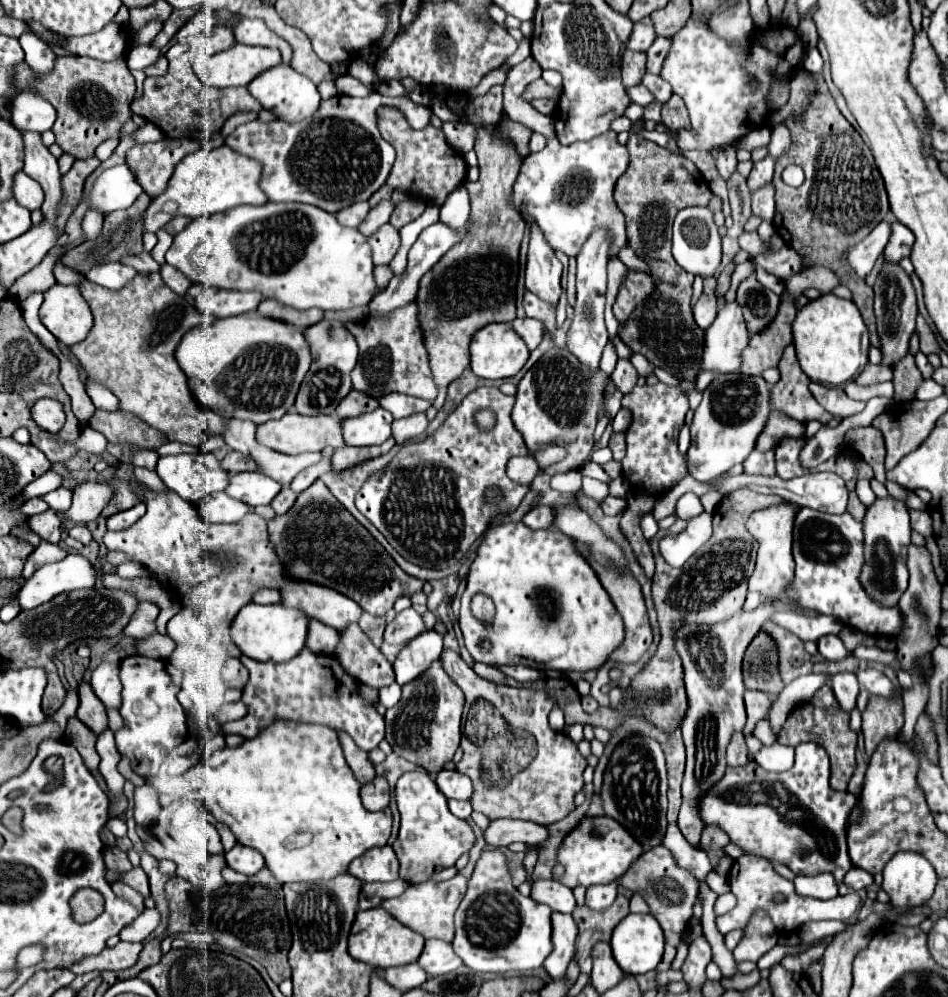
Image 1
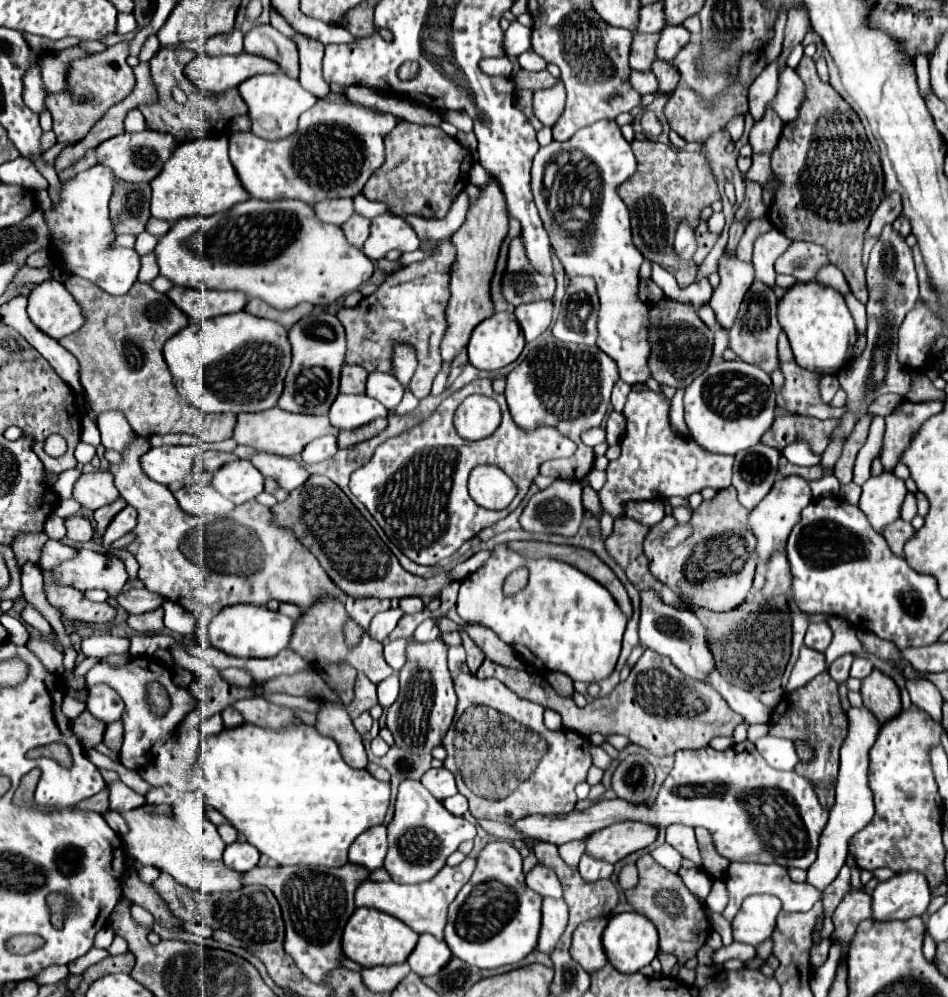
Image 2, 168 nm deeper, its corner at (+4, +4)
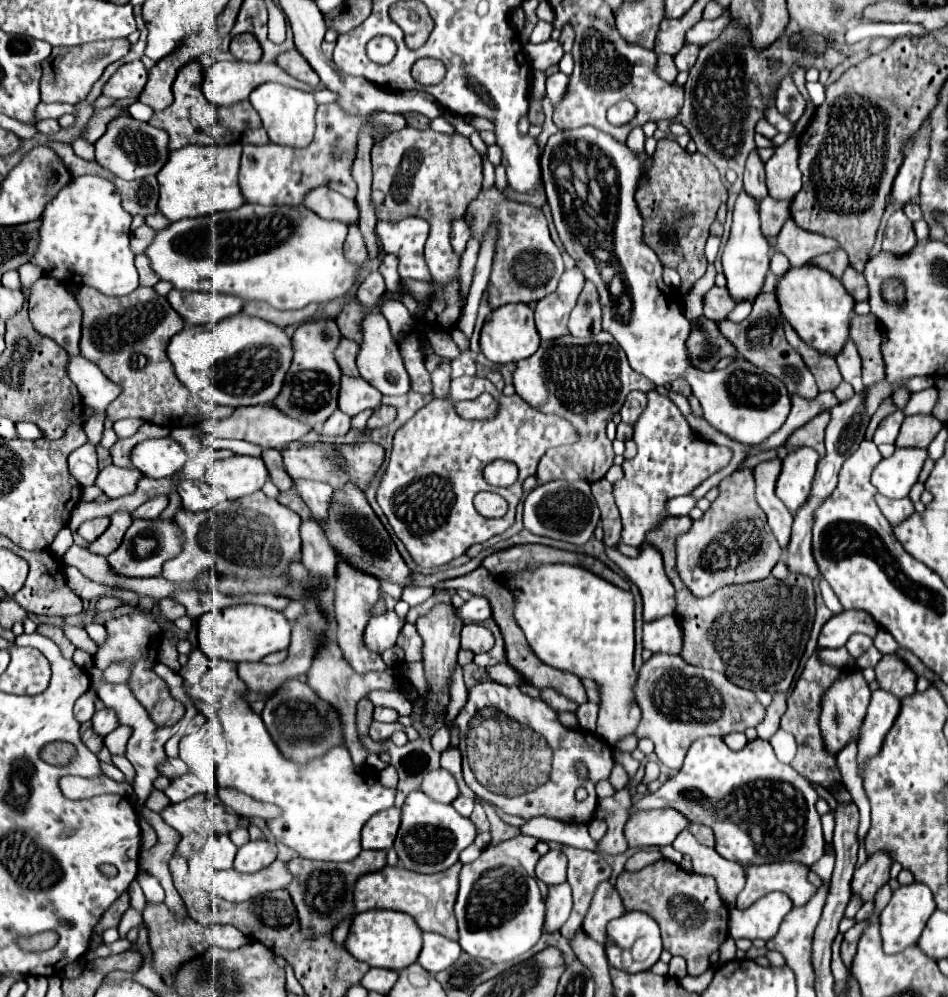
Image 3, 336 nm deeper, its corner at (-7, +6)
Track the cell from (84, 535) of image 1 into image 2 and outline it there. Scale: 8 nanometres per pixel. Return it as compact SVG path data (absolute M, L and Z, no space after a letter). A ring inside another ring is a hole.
M73 515L73 517L67 517L65 519L65 527L67 527L67 537L71 541L91 541L93 539L93 525L89 519L81 517L81 515Z

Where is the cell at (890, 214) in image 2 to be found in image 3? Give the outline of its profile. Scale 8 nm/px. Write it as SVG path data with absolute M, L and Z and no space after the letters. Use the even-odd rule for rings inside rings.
M924 125L914 147L908 149L908 155L906 155L906 159L904 159L896 179L894 179L890 199L900 203L900 205L906 205L906 203L918 199L918 185L922 179L924 161L928 157L928 131L930 131L928 125Z

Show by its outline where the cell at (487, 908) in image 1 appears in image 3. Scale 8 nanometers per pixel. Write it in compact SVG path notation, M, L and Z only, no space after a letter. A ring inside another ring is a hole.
M518 835L484 849L474 863L462 867L454 913L460 931L458 943L468 955L504 963L520 957L538 943L546 917L546 901L542 899L534 875L534 867L540 859L540 853L534 851L536 843L538 839L534 837Z

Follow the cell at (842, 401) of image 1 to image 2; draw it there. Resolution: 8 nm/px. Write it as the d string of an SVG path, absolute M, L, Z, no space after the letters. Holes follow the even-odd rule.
M823 375L819 385L821 385L821 399L825 403L829 403L833 399L833 395L839 391L839 381L835 375Z

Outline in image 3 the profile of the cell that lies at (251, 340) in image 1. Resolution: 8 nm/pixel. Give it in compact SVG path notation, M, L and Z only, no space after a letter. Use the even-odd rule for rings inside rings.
M238 313L218 321L216 325L192 325L184 327L170 339L166 349L178 379L190 389L194 397L202 401L212 401L218 405L244 407L244 405L270 405L284 387L284 377L292 365L292 339L286 331L270 321Z

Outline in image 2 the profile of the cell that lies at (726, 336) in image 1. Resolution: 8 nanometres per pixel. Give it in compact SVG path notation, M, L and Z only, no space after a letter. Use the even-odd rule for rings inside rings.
M723 253L719 259L719 269L717 269L721 283L713 291L711 297L711 307L717 315L717 323L725 329L729 329L735 321L735 315L739 311L739 305L751 287L755 275L753 275L753 263L745 263L737 259L735 253Z

